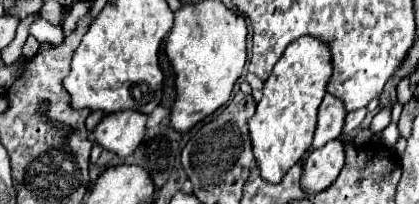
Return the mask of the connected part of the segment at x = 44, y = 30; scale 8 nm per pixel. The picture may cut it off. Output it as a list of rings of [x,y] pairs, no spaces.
[[[36,20],[30,28],[30,34],[42,42],[52,42],[52,44],[62,44],[64,42],[64,34],[60,26],[52,26],[46,20]]]

